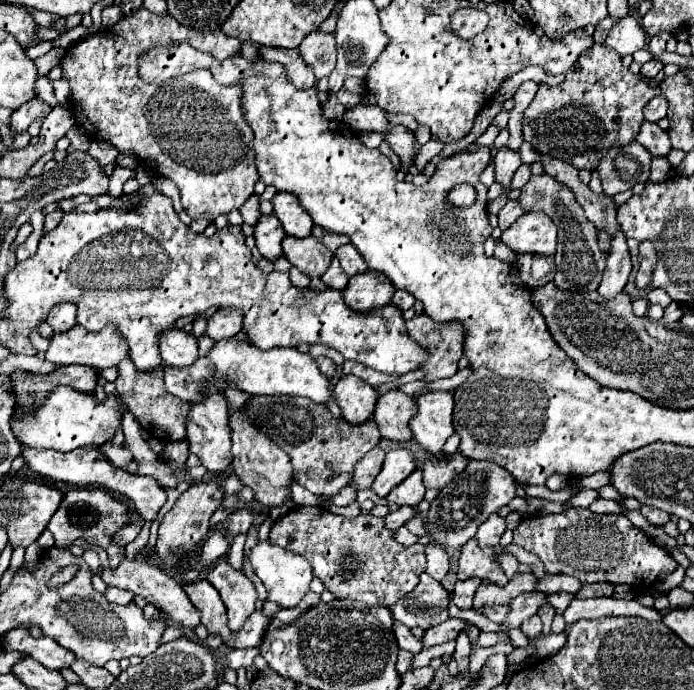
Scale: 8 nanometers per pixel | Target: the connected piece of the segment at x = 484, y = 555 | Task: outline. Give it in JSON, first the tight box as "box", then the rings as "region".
{"box":[459,539,507,585],"region":[[[475,539],[465,543],[461,547],[461,557],[459,557],[459,579],[469,579],[469,577],[487,577],[495,585],[505,585],[507,575],[501,569],[501,563],[495,557],[495,551],[491,547],[481,549]]]}

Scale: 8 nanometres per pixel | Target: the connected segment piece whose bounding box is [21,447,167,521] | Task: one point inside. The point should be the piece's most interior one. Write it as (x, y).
(83, 466)

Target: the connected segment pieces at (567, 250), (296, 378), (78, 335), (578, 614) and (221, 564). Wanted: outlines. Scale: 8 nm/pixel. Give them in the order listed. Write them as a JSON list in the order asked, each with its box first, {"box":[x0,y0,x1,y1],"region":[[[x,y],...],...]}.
[{"box":[519,173,607,291],"region":[[[541,173],[541,175],[533,175],[527,181],[527,185],[521,189],[519,203],[525,211],[543,209],[543,213],[547,213],[559,227],[559,245],[555,253],[557,271],[553,279],[555,287],[561,291],[597,291],[605,271],[607,253],[599,249],[599,239],[597,239],[599,231],[595,229],[595,225],[591,225],[591,221],[587,221],[583,209],[575,201],[575,193],[571,193],[567,185],[555,181],[555,177]]]},{"box":[209,339,333,405],"region":[[[225,339],[215,343],[209,351],[209,359],[215,367],[217,379],[225,381],[231,389],[239,389],[249,395],[299,395],[323,405],[333,399],[331,381],[319,371],[317,363],[307,353],[299,353],[297,349],[273,347],[261,351],[247,345],[247,341]]]},{"box":[47,325,127,369],"region":[[[79,325],[65,333],[53,333],[47,349],[47,361],[57,365],[77,363],[105,369],[115,367],[123,357],[127,357],[127,345],[115,329],[91,333]]]},{"box":[563,597,661,623],"region":[[[575,597],[571,601],[571,613],[563,613],[565,623],[579,621],[581,617],[587,619],[599,619],[607,615],[637,615],[647,617],[649,621],[661,619],[659,611],[653,607],[645,607],[639,601],[615,601],[611,597],[591,597],[591,599],[579,599]]]},{"box":[205,559,257,631],"region":[[[219,559],[207,569],[205,579],[219,591],[229,617],[231,631],[243,627],[247,617],[255,611],[257,591],[241,569],[233,569],[225,559]]]}]

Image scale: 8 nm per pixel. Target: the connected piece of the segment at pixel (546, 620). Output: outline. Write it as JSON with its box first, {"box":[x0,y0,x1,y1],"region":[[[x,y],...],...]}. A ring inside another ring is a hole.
{"box":[537,603,555,635],"region":[[[545,603],[545,605],[539,609],[537,615],[539,615],[541,621],[543,621],[543,635],[549,635],[549,633],[551,633],[551,621],[553,621],[555,609],[553,609],[549,603]]]}

